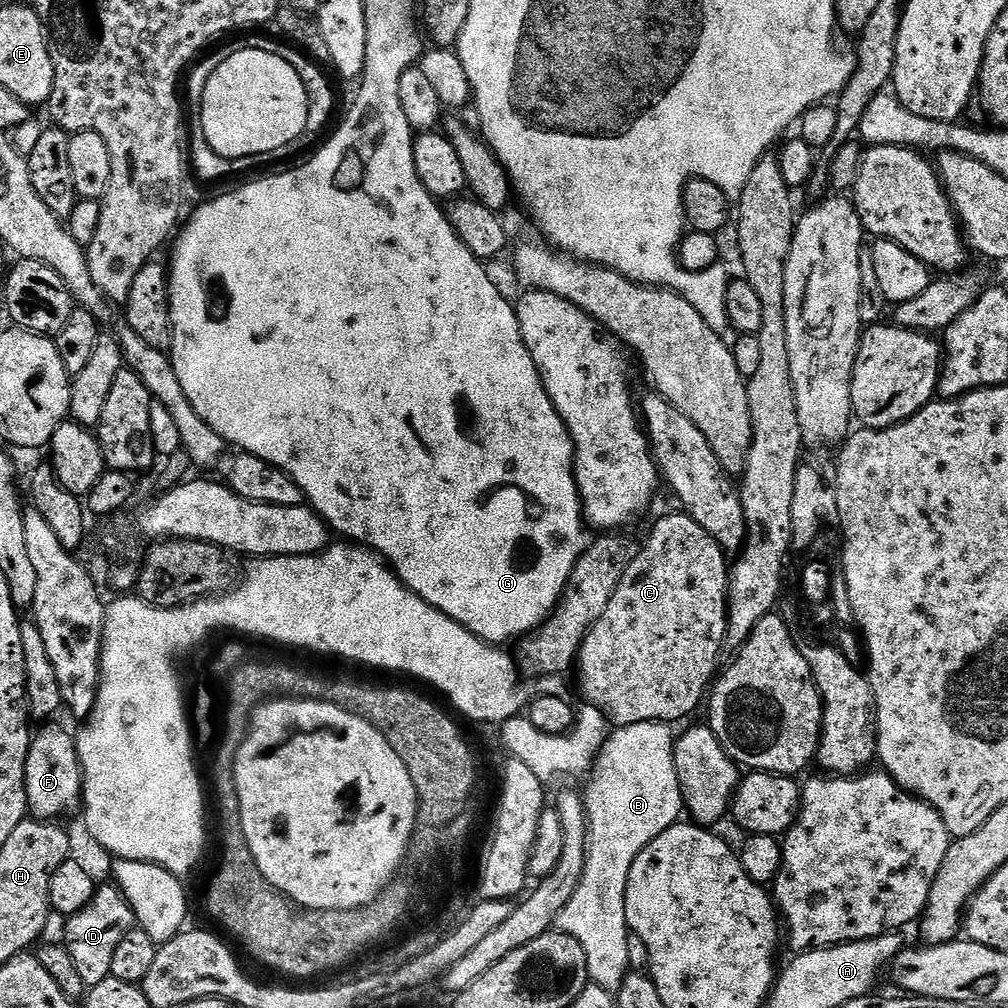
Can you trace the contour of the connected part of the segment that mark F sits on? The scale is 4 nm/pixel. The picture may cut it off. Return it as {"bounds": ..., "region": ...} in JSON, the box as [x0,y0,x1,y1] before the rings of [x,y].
{"bounds":[26,722,86,821],"region":[[[48,722],[39,733],[33,735],[32,745],[26,754],[26,798],[28,799],[29,813],[37,820],[55,821],[56,816],[64,816],[67,812],[72,812],[81,807],[86,796],[86,781],[84,778],[84,768],[80,765],[80,755],[76,749],[76,737],[70,731],[59,728],[58,725]]]}

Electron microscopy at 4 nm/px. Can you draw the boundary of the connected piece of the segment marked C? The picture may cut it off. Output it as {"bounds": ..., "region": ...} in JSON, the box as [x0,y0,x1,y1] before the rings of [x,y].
{"bounds":[580,514,728,725],"region":[[[686,514],[664,516],[642,544],[638,558],[626,570],[610,606],[588,630],[580,645],[580,692],[613,725],[673,722],[688,716],[705,699],[714,677],[720,651],[728,639],[728,578],[726,553]]]}

